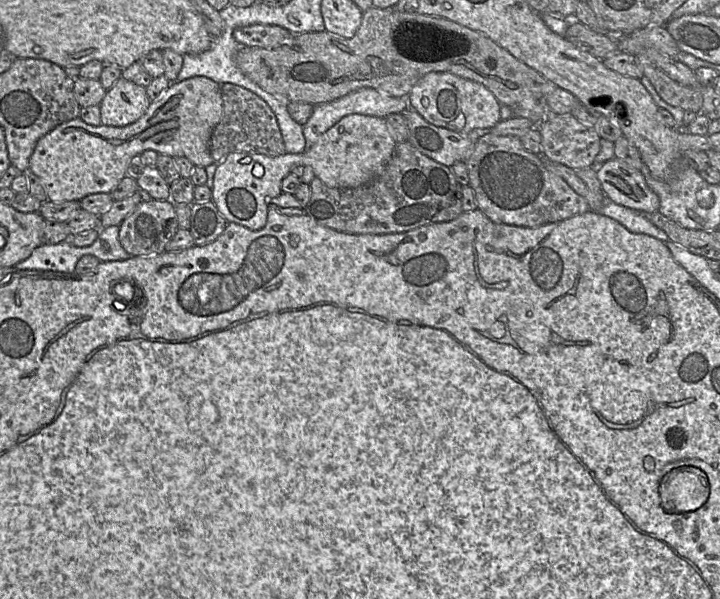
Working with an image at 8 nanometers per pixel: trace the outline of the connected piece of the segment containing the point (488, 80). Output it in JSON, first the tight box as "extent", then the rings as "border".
{"extent":[235,7,558,107],"border":[[[375,7],[369,8],[363,13],[361,24],[356,34],[352,38],[343,38],[327,31],[296,34],[284,44],[281,44],[271,49],[250,46],[240,47],[239,50],[235,53],[235,64],[246,77],[259,85],[263,90],[276,96],[277,98],[284,99],[287,102],[308,103],[313,106],[336,100],[360,88],[373,88],[380,93],[387,93],[393,97],[409,96],[409,93],[413,86],[423,76],[431,72],[448,72],[464,79],[478,82],[484,85],[487,89],[489,89],[501,105],[505,105],[508,107],[516,107],[516,105],[518,105],[523,100],[545,99],[548,94],[558,88],[556,84],[546,79],[543,75],[541,75],[539,72],[529,67],[522,61],[515,58],[509,51],[499,46],[482,32],[472,30],[446,18],[409,12],[400,12],[394,7],[388,7],[383,9]]]}

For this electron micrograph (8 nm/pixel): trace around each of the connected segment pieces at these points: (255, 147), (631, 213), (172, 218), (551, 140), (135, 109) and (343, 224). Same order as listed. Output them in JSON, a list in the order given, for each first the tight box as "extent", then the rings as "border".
[{"extent":[210,83,286,163],"border":[[[232,83],[221,85],[222,118],[210,139],[210,153],[214,163],[221,162],[233,152],[253,152],[267,156],[286,153],[277,118],[270,106],[252,91]]]},{"extent":[598,201,670,243],"border":[[[606,201],[598,212],[618,221],[633,233],[646,234],[664,243],[670,242],[668,235],[656,227],[644,213],[615,204],[612,201]]]},{"extent":[119,200,179,256],"border":[[[143,200],[119,226],[119,240],[131,256],[165,251],[179,226],[175,204],[169,200]]]},{"extent":[538,115,602,169],"border":[[[549,115],[538,123],[541,134],[542,158],[573,169],[590,168],[601,149],[602,138],[596,127],[587,126],[573,115]]]},{"extent":[99,77,150,127],"border":[[[120,77],[99,105],[101,122],[114,127],[132,124],[143,116],[150,102],[146,88]]]},{"extent":[306,140,462,234],"border":[[[407,140],[396,143],[391,158],[382,172],[368,183],[356,188],[332,188],[318,177],[309,184],[310,200],[306,215],[322,226],[350,234],[403,233],[436,222],[448,222],[462,213],[462,186],[450,167],[440,164],[416,149]]]}]

